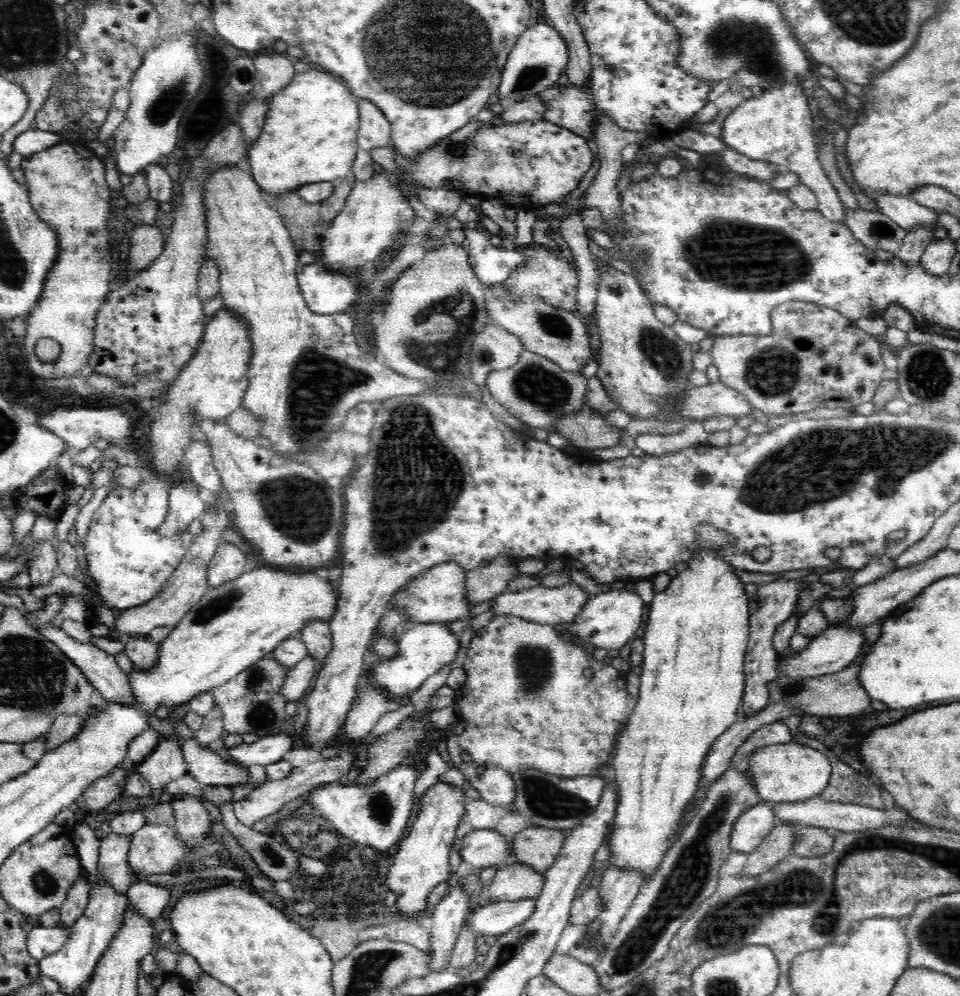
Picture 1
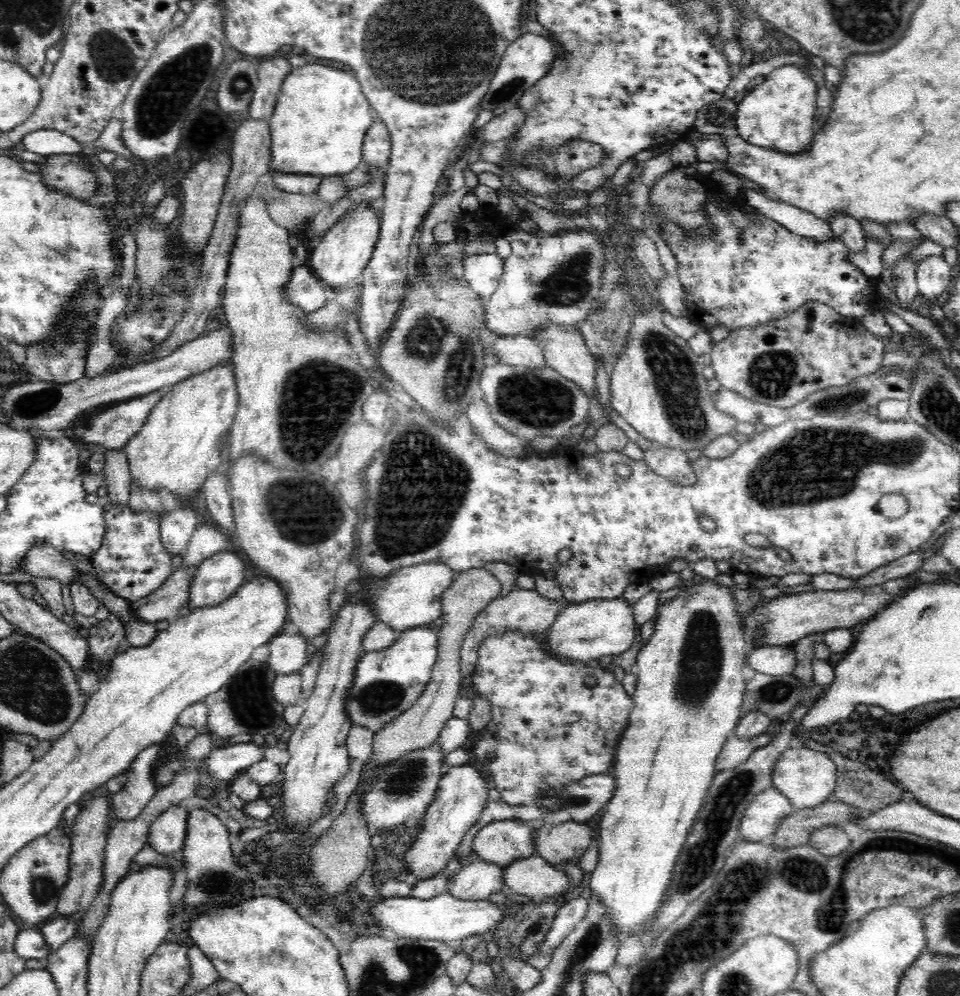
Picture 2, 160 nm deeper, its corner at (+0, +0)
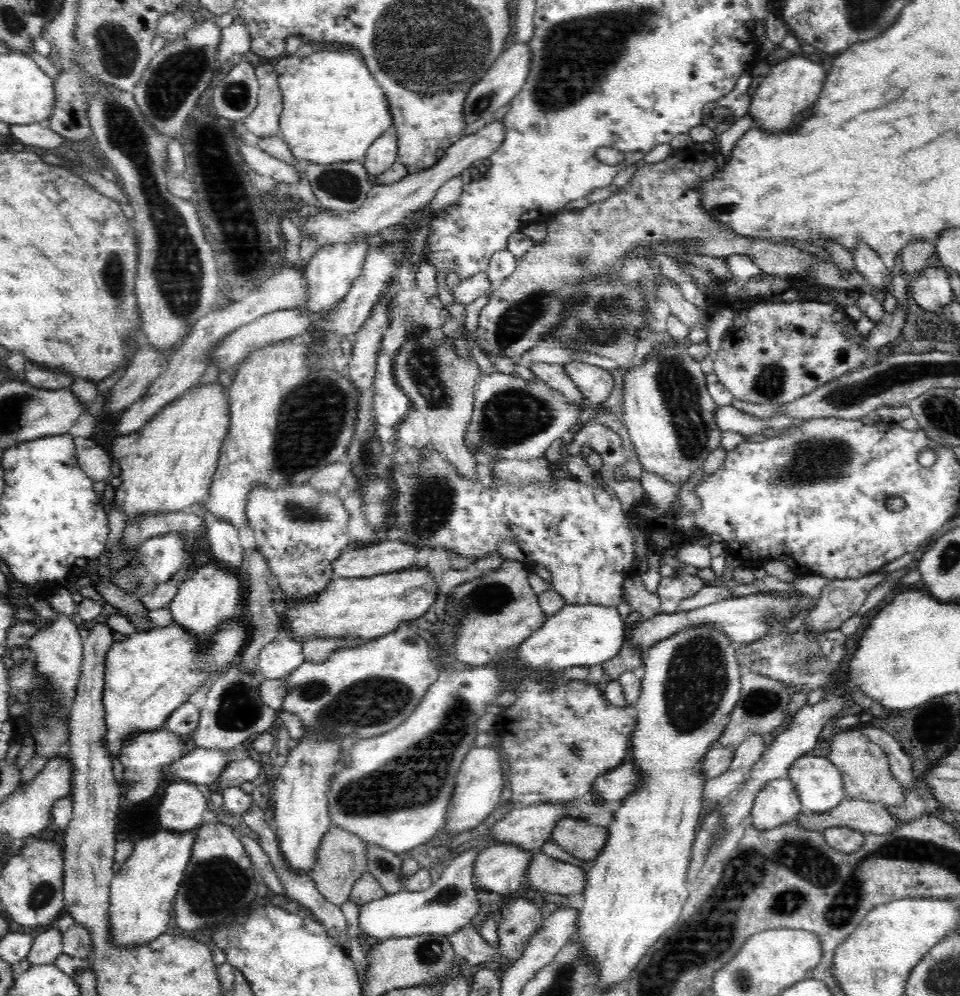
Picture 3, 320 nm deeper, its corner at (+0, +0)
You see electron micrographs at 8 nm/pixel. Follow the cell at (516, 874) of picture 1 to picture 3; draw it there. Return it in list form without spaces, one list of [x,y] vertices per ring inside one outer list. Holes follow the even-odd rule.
[[[536,852],[530,862],[526,879],[530,888],[552,894],[580,894],[585,888],[584,867],[560,862]]]

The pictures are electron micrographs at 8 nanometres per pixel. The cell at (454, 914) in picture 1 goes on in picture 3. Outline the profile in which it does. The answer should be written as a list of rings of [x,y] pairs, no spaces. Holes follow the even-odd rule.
[[[493,842],[474,861],[472,882],[477,889],[502,895],[515,893],[534,854],[512,843]]]

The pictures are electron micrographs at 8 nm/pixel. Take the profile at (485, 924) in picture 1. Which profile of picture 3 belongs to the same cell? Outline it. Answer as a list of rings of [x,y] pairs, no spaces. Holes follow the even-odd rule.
[[[472,846],[457,855],[446,867],[430,888],[418,892],[402,891],[396,894],[371,900],[359,908],[359,928],[368,936],[389,939],[419,934],[452,934],[472,922],[474,914],[480,910],[480,900],[473,886],[472,876],[474,861],[482,850]]]

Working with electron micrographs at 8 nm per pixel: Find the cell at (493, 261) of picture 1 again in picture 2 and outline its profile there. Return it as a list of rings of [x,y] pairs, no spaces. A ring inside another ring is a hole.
[[[474,254],[463,262],[464,279],[479,296],[490,298],[500,283],[504,259],[495,254]]]

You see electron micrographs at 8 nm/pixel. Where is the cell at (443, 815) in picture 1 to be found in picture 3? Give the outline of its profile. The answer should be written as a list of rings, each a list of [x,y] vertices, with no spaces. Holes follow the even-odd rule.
[[[492,746],[484,748],[473,747],[471,752],[464,758],[454,777],[455,786],[448,810],[445,812],[444,825],[452,838],[469,828],[474,828],[500,804],[500,795],[504,788],[504,768],[501,767],[501,755]]]

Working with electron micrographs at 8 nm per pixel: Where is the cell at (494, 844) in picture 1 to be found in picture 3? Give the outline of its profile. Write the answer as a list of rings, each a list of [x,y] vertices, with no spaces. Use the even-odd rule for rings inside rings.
[[[570,801],[556,804],[516,806],[490,828],[493,840],[512,843],[533,854],[550,839],[558,820],[568,814]]]

